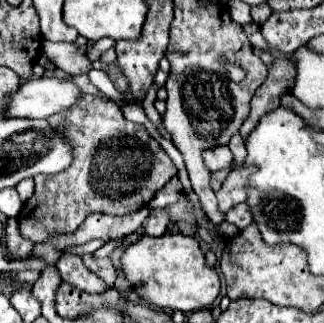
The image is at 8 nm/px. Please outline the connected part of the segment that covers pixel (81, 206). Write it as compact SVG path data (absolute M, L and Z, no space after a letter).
M123 92L121 98L121 102L115 102L111 98L83 94L67 112L47 118L55 128L61 128L63 122L69 124L63 134L75 152L67 170L55 176L35 176L35 192L19 212L19 232L23 238L43 244L57 234L71 234L89 212L111 212L111 216L137 212L177 174L175 164L149 130L123 116L123 106L131 104L131 98Z

